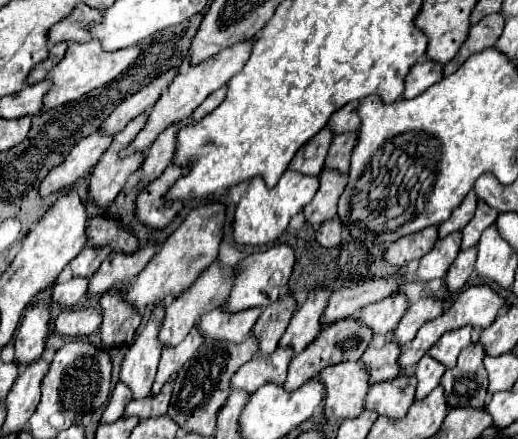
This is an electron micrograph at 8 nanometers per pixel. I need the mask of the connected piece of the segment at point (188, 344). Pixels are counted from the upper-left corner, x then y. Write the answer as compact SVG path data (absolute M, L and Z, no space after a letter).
M198 325L194 329L190 329L190 333L186 335L186 339L182 343L178 343L176 347L170 347L170 349L162 349L162 359L160 359L160 365L158 365L158 373L156 373L156 379L154 379L154 385L152 385L152 393L160 393L162 385L168 381L168 377L178 371L192 355L194 351L204 343L204 335L202 331L198 329Z

